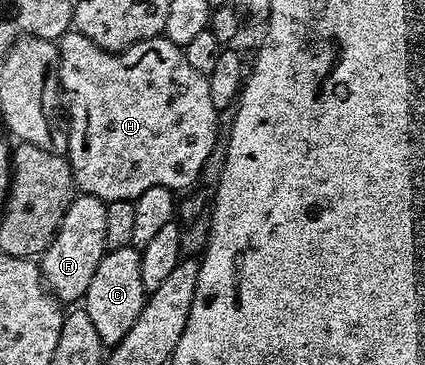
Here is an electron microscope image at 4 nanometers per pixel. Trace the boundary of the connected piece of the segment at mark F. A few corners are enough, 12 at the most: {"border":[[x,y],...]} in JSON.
{"border":[[75,194],[42,282],[63,304],[81,300],[107,252],[106,203]]}

